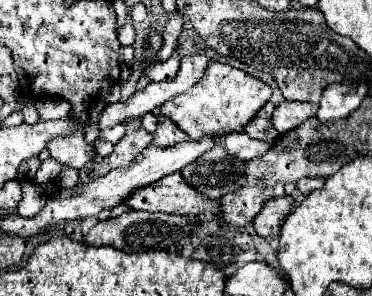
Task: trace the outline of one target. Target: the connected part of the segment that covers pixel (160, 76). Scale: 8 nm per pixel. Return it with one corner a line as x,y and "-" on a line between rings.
173,54
169,60
165,60
165,62
155,62
153,66
145,68
143,74
149,76
151,80
157,80
157,82
161,82
161,80
171,80
173,76
177,76
177,68
181,66
181,58
183,58
181,54

